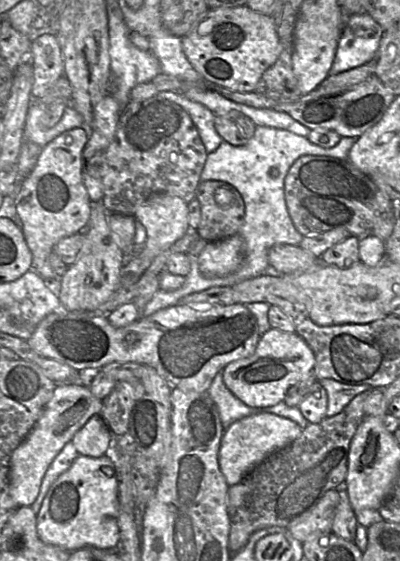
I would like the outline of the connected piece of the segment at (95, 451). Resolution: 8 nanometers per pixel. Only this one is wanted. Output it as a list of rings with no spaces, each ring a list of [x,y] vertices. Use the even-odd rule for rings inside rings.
[[[93,415],[76,432],[71,442],[79,455],[99,458],[105,455],[111,440],[111,432],[100,415]]]

